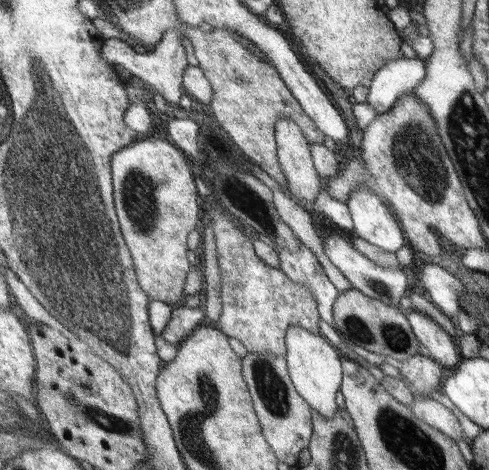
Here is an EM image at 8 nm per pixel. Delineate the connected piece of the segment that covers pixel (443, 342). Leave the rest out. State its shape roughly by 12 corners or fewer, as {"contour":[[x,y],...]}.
{"contour":[[412,308],[404,313],[432,360],[460,362],[454,340],[434,320]]}

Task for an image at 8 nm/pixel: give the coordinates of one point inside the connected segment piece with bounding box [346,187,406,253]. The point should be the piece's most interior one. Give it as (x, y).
(373, 221)

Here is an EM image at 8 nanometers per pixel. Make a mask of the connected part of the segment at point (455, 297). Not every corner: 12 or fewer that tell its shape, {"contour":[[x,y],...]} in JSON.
{"contour":[[442,267],[422,268],[422,282],[446,317],[461,311],[464,283]]}

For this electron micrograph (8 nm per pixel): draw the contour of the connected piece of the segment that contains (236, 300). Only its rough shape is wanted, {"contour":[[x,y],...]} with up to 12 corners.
{"contour":[[212,205],[215,326],[286,356],[293,324],[320,334],[312,293],[261,261]]}

